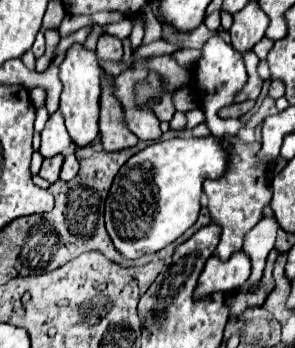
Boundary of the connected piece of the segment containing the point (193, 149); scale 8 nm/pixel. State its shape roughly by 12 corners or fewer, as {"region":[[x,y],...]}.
{"region":[[154,142],[116,174],[104,222],[124,258],[180,238],[228,154]]}

